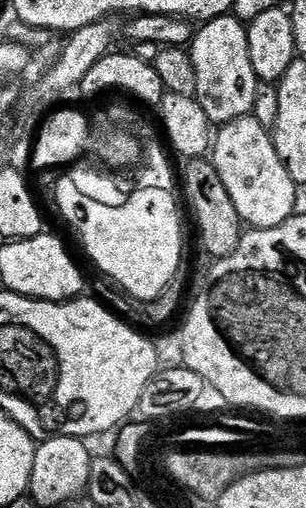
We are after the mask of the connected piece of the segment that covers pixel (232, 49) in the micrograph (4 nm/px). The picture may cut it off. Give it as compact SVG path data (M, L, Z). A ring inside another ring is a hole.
M210 18L196 31L188 47L199 76L197 102L207 112L210 122L224 124L252 115L257 87L255 68L251 68L251 52L247 52L247 26L237 18Z

